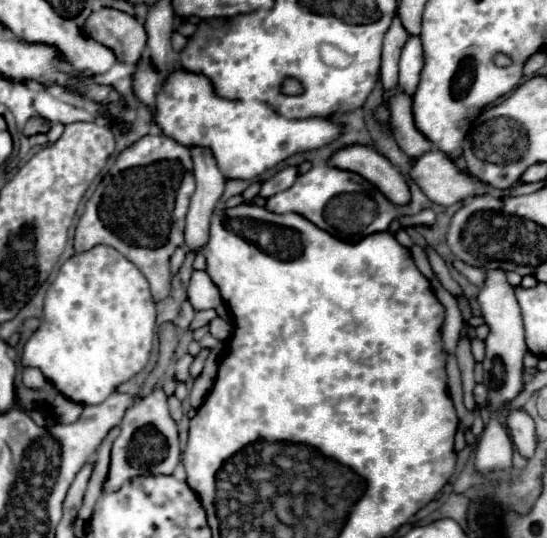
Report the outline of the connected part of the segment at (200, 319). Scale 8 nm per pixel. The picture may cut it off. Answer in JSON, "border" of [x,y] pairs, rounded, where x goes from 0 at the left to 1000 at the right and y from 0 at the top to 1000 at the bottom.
{"border":[[[386,574],[386,578],[360,578],[356,582],[356,593],[353,593],[353,600],[346,604],[346,612],[353,615],[353,612],[364,612],[364,608],[371,608],[371,604],[378,604],[386,593],[393,593],[397,589],[397,582],[393,582],[393,574]]]}

